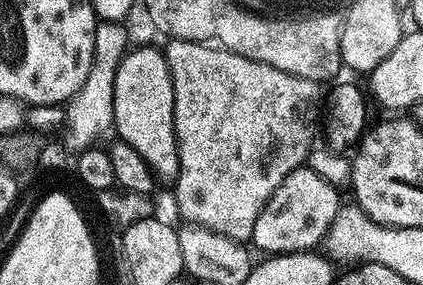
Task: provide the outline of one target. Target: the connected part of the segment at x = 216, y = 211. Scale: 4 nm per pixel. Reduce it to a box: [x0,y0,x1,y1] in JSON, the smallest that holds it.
[165,38,321,242]

